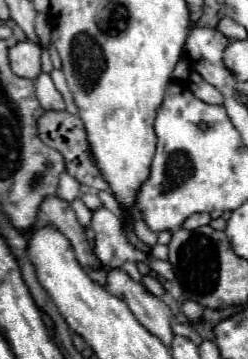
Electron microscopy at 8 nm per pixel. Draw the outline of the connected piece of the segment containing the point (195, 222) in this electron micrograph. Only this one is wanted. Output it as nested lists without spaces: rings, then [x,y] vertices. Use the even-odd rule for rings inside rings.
[[[195,213],[195,215],[191,215],[191,217],[189,217],[181,227],[183,227],[183,229],[187,229],[187,231],[195,231],[197,227],[209,225],[209,221],[211,221],[209,213]]]

